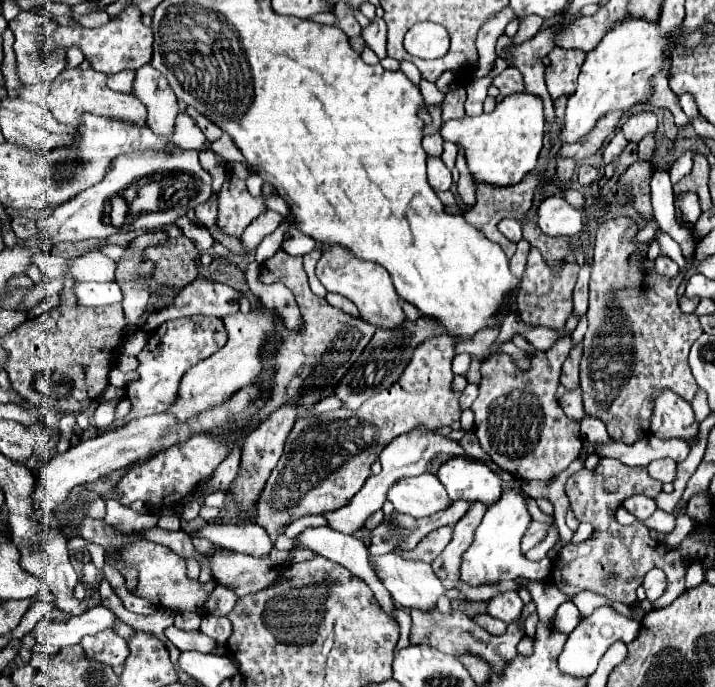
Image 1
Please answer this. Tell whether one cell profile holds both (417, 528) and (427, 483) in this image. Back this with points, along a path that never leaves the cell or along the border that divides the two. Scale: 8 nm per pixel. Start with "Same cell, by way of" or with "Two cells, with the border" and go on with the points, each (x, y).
Two cells, with the border (396, 513), (402, 513), (420, 519), (429, 515), (433, 515), (433, 513), (438, 513), (441, 509), (446, 509), (451, 504), (452, 500)

